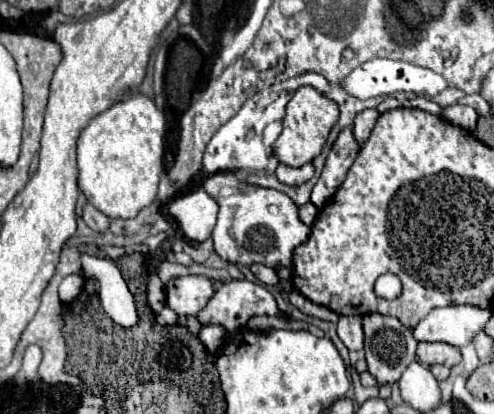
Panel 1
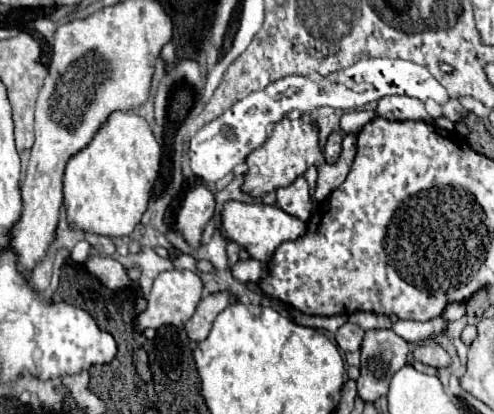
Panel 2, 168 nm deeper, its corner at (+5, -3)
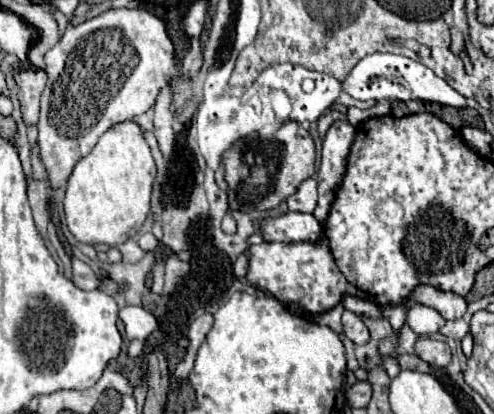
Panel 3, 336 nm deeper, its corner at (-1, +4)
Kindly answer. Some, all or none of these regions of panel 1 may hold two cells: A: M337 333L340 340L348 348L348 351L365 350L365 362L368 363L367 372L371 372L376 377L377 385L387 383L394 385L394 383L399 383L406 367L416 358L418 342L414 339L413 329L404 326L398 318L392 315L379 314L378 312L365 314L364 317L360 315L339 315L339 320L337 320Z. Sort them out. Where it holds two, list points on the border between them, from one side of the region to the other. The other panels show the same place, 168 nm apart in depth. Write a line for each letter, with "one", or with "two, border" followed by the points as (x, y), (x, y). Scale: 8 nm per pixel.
A: two, border (363, 317), (361, 320), (362, 333), (364, 335), (363, 348)

